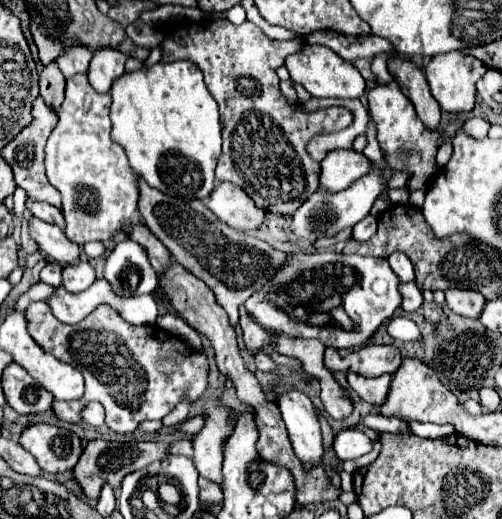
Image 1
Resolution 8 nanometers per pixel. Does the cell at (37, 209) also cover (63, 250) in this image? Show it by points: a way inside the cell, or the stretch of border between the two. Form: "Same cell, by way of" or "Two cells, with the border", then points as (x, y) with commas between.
Two cells, with the border (33, 216), (37, 217), (37, 219), (40, 219), (41, 221), (46, 221), (47, 223), (58, 225), (58, 228), (64, 230)

